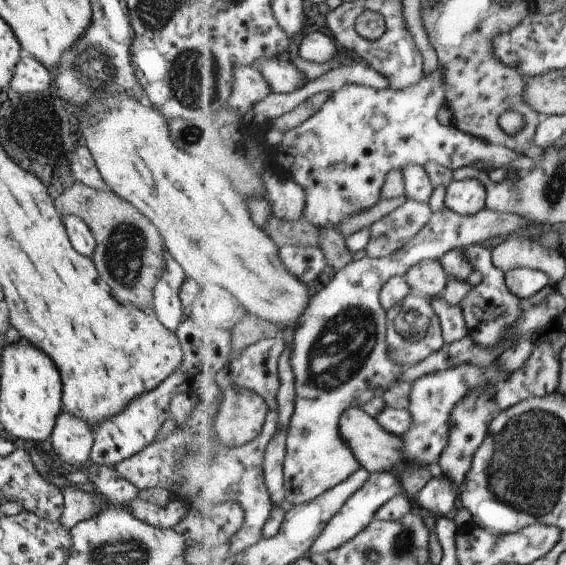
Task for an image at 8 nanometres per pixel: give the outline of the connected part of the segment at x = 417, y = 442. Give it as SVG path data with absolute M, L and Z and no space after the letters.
M497 362L488 367L479 368L473 365L459 365L446 371L434 372L415 379L410 392L410 408L413 415L413 426L406 432L403 438L406 440L405 452L408 461L415 466L438 464L441 453L447 446L450 435L450 420L452 410L474 388L493 385L499 388L513 373L507 373L506 369Z

